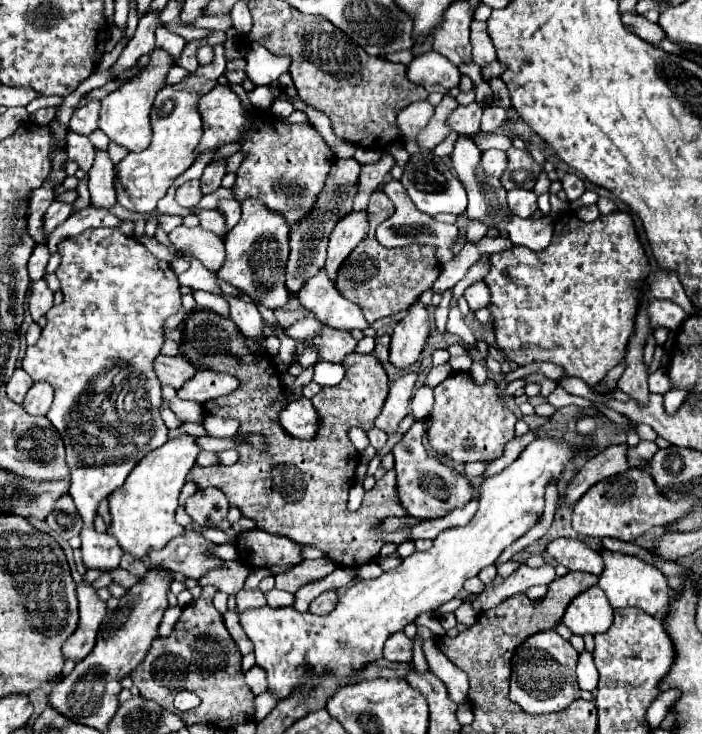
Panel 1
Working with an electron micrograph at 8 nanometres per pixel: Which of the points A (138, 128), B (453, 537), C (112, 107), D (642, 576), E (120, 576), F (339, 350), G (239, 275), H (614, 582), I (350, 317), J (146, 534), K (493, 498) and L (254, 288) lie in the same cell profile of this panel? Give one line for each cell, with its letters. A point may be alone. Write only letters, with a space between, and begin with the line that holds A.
A C
B K
D H
E
F
G L
I
J

